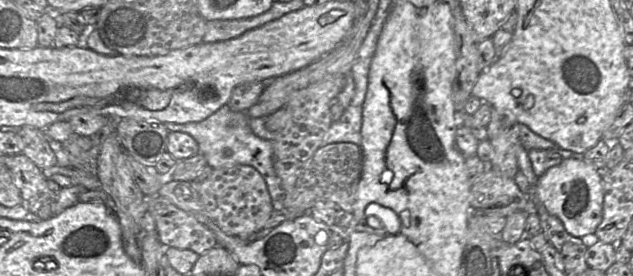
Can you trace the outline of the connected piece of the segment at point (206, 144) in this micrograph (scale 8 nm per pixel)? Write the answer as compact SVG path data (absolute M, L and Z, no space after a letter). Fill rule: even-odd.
M224 105L200 122L164 124L169 131L184 132L192 136L198 143L199 153L206 159L206 165L213 170L235 165L248 165L255 168L265 180L274 210L281 209L285 191L274 168L272 142L255 135L249 127L248 119L246 112L234 112L228 105Z

